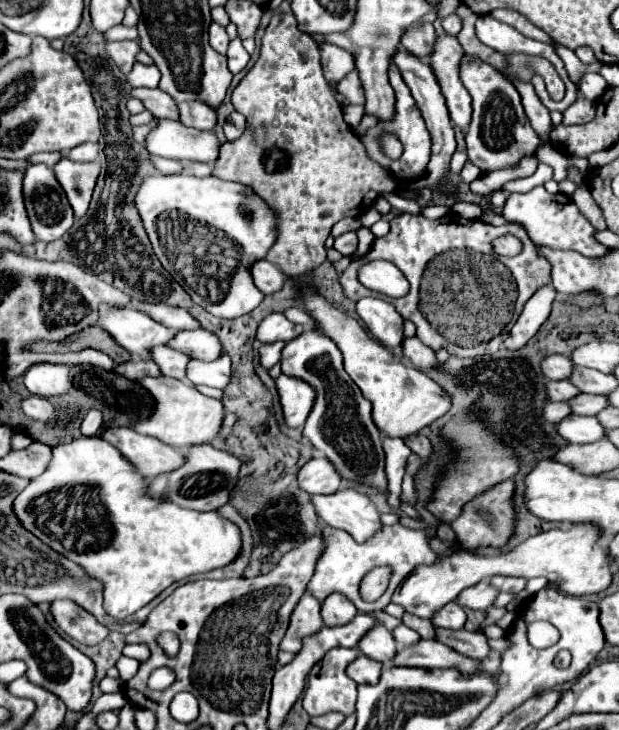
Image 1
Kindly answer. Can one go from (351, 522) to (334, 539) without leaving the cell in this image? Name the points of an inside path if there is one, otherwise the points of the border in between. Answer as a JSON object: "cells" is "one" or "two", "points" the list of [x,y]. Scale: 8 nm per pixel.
{"cells":"two","points":[[323,525],[330,525],[335,529],[346,531],[357,543],[366,543],[369,539],[372,539],[372,536],[381,531],[384,526]]}

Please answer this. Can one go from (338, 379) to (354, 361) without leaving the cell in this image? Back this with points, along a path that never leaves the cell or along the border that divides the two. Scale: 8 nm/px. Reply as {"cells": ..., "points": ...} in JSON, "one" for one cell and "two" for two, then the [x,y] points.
{"cells":"two","points":[[320,331],[339,346],[343,354],[345,371],[363,392],[365,399],[371,402],[373,421],[384,436]]}

